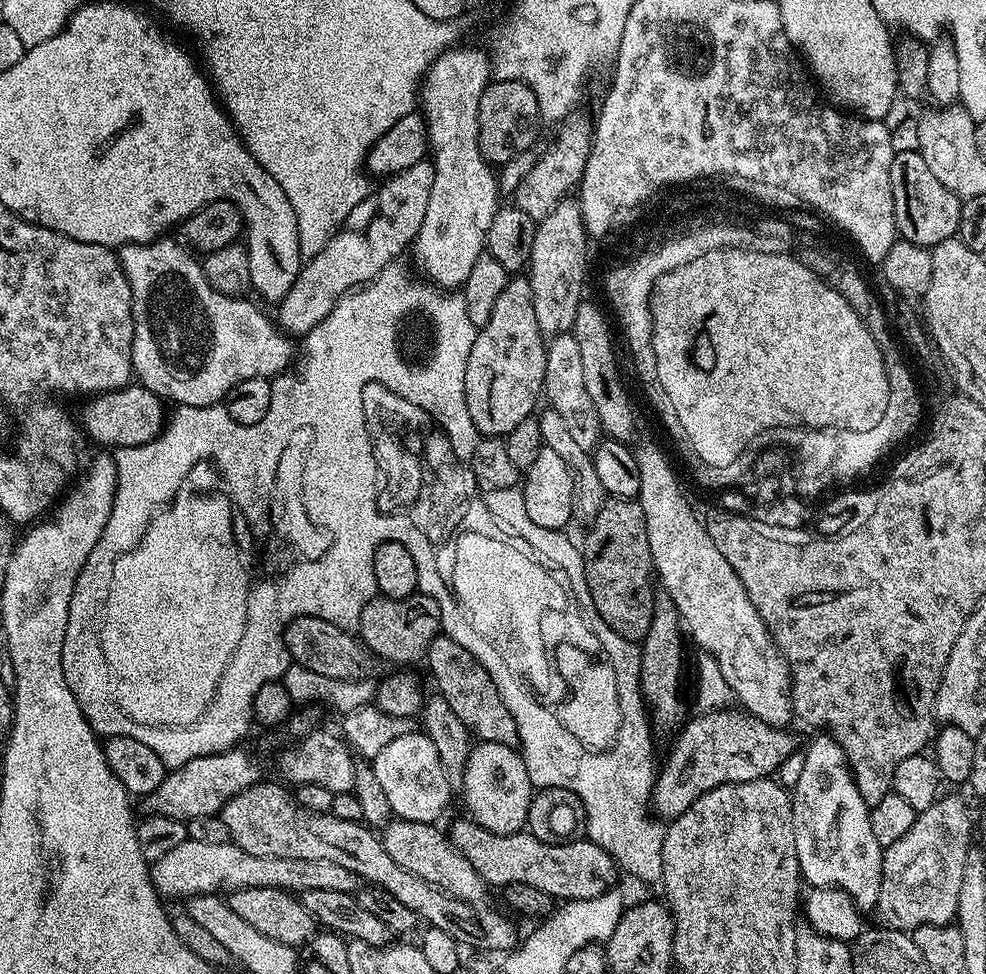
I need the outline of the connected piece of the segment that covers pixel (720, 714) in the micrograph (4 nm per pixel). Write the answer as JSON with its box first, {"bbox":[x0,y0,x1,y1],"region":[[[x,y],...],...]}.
{"bbox":[650,707,797,819],"region":[[[731,707],[703,711],[679,729],[680,737],[669,750],[668,761],[661,768],[659,765],[654,776],[650,802],[659,817],[676,819],[702,794],[718,786],[771,777],[781,762],[797,751],[791,731],[770,726],[743,710],[732,711]]]}

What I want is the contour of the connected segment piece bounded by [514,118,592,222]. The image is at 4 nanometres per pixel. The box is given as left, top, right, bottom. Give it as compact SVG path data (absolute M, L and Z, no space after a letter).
M569 119L559 125L560 133L556 141L548 149L541 151L537 158L537 165L530 170L526 178L514 193L514 204L522 210L522 214L530 214L534 221L540 221L558 206L558 202L569 199L568 192L579 185L580 179L584 177L584 167L588 156L592 152L592 128L584 120Z

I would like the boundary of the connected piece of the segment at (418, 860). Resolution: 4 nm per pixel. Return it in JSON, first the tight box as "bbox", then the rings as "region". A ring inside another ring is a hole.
{"bbox":[382,818,486,904],"region":[[[399,818],[389,820],[382,829],[386,854],[390,854],[390,858],[394,858],[398,866],[402,866],[402,870],[410,870],[410,874],[436,884],[454,898],[480,904],[486,891],[484,879],[478,874],[478,870],[474,870],[474,866],[470,866],[470,862],[466,862],[466,858],[462,858],[447,835],[443,831],[439,832],[436,827],[435,823],[423,824]]]}

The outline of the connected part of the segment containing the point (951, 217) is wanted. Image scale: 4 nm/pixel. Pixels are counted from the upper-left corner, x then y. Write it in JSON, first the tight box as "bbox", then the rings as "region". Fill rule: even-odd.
{"bbox":[890,151,961,249],"region":[[[897,151],[890,166],[890,186],[894,194],[894,218],[900,240],[908,240],[919,247],[931,249],[944,240],[951,240],[960,230],[961,198],[934,178],[923,162],[922,154]]]}

